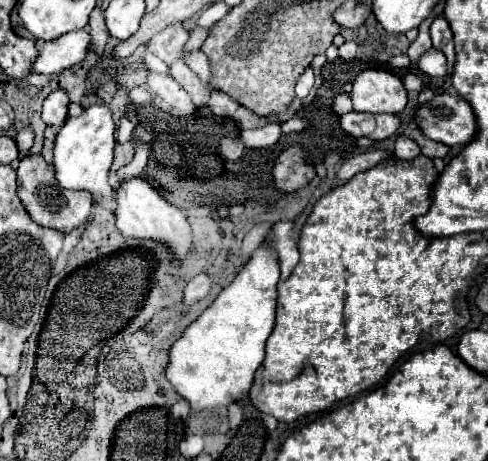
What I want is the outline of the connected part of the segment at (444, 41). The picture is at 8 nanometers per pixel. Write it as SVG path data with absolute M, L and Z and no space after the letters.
M438 16L438 18L434 18L434 22L432 22L432 26L430 26L430 36L432 36L432 46L434 48L438 48L438 50L442 50L444 54L446 54L446 58L448 58L448 74L452 74L452 66L454 66L454 40L452 40L452 30L450 30L450 26L448 26L448 22L442 18L442 16Z

